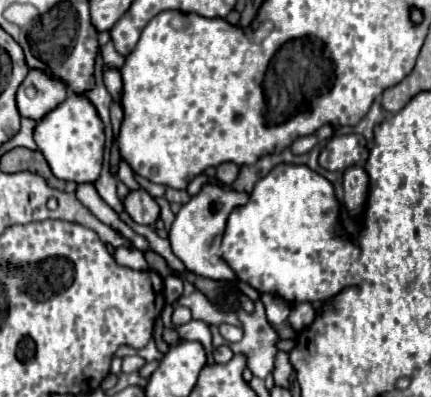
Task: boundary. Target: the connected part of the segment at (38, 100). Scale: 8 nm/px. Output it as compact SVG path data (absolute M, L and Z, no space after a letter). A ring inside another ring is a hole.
M30 69L24 83L18 87L16 103L22 117L30 117L34 121L42 119L52 107L60 105L68 97L68 87L62 79L54 79L40 69ZM34 85L36 93L28 95L26 87Z

